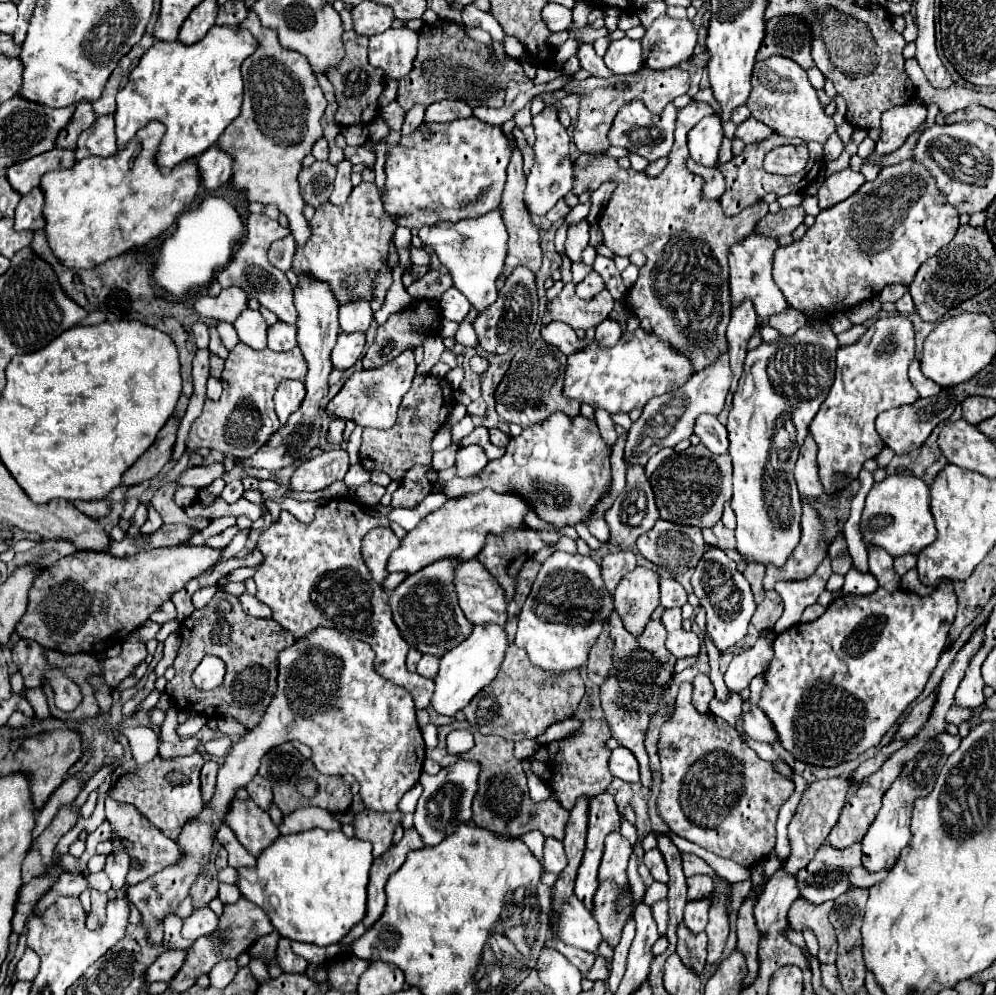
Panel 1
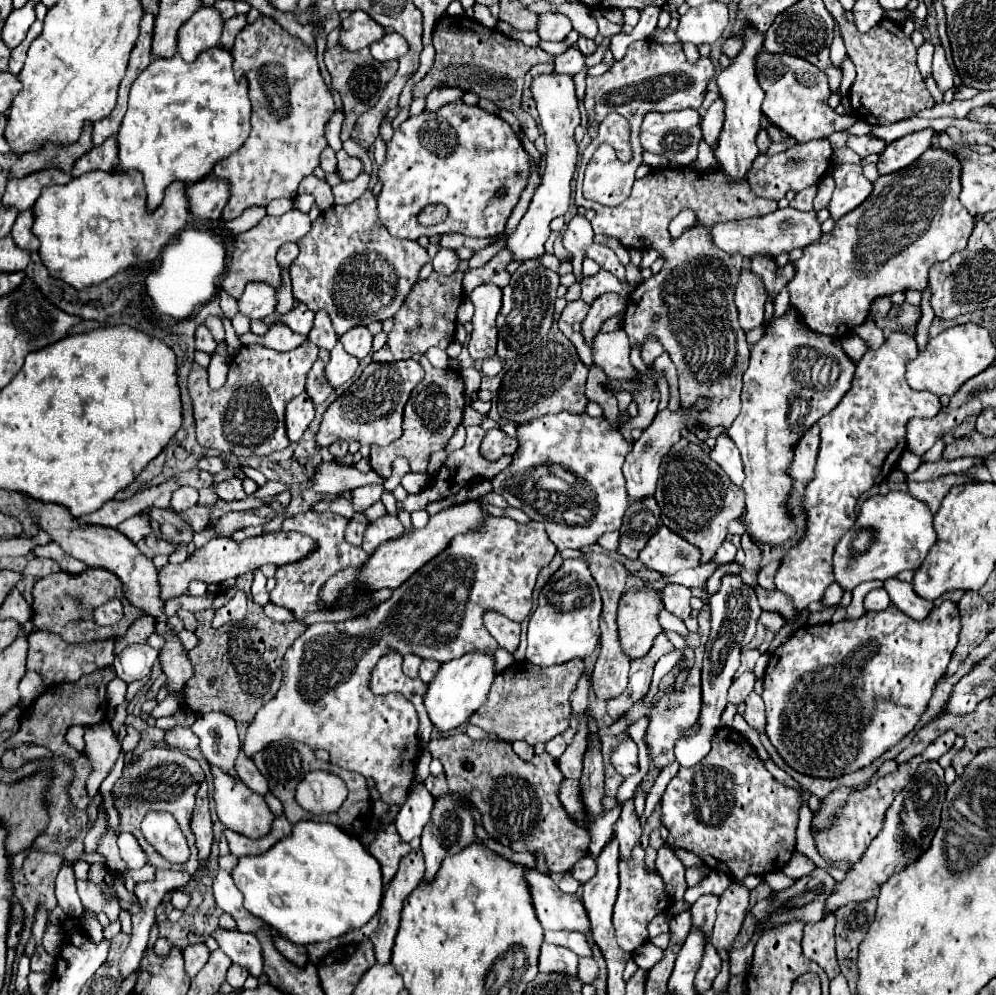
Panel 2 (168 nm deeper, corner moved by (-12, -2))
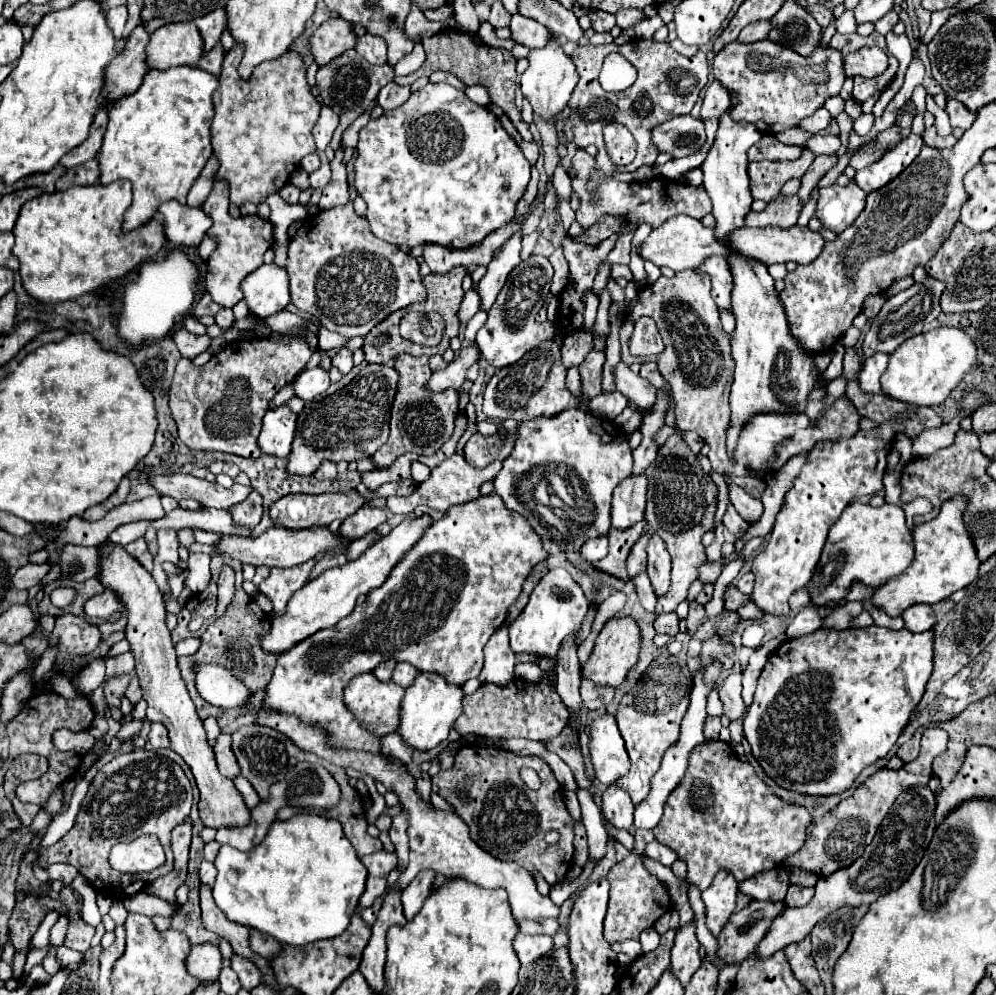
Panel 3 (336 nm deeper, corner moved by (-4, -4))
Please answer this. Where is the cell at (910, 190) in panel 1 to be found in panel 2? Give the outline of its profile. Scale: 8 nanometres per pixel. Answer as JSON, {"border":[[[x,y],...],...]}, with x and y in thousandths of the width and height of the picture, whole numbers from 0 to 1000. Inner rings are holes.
{"border":[[[933,150],[913,168],[895,176],[885,176],[877,184],[877,194],[862,208],[840,220],[834,234],[826,234],[818,244],[806,250],[806,258],[798,262],[798,276],[790,284],[790,290],[794,296],[794,307],[804,315],[812,331],[834,339],[844,339],[860,325],[868,323],[877,301],[899,292],[927,292],[931,288],[933,268],[941,262],[953,260],[959,252],[965,252],[971,246],[979,226],[979,220],[963,202],[963,174],[965,166],[961,160],[957,160],[957,156],[949,154],[947,150]]]}

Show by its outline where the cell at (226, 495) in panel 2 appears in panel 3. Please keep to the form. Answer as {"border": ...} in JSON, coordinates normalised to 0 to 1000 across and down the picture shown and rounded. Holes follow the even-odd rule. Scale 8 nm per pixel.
{"border":[[[172,475],[172,477],[156,477],[150,485],[158,491],[160,497],[168,497],[174,502],[196,502],[206,511],[226,512],[238,508],[248,502],[252,489],[234,487],[232,490],[222,489],[218,485],[210,485],[206,481],[198,481],[188,475]]]}

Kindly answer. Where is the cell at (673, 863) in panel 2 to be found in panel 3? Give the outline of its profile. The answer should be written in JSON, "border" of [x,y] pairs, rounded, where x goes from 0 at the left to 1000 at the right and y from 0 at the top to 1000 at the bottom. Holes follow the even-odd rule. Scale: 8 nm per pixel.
{"border":[[[654,845],[650,851],[648,851],[648,859],[652,863],[658,863],[666,869],[674,869],[676,865],[680,865],[680,857],[668,849],[664,849],[662,845]]]}

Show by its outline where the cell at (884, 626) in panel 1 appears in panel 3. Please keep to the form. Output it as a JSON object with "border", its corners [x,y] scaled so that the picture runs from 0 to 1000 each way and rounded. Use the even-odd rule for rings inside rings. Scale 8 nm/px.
{"border":[[[889,630],[850,632],[846,636],[820,632],[798,644],[788,644],[764,674],[756,709],[750,715],[748,741],[754,757],[782,791],[806,799],[840,799],[856,789],[860,779],[889,761],[915,723],[937,674],[937,638],[895,634]]]}

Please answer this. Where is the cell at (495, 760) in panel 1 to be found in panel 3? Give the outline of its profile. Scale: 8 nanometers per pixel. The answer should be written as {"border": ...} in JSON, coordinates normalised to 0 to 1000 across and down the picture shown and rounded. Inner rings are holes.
{"border":[[[467,749],[467,751],[461,753],[455,773],[439,777],[435,781],[435,789],[441,791],[441,799],[469,827],[473,843],[485,855],[489,855],[491,859],[495,859],[495,861],[499,861],[503,865],[521,867],[531,877],[541,875],[551,889],[557,889],[557,887],[567,883],[567,879],[569,879],[569,875],[571,875],[571,871],[575,867],[575,829],[577,829],[577,825],[573,823],[571,815],[567,813],[563,789],[555,781],[553,771],[543,761],[537,761],[537,759],[519,761],[517,757],[511,757],[511,755],[505,755],[505,753],[499,753],[499,751],[491,751],[491,749]],[[523,771],[535,771],[539,775],[539,779],[543,781],[543,793],[541,795],[531,795],[527,791],[527,787],[521,783],[521,773]],[[457,793],[467,793],[473,799],[473,807],[465,807],[457,799]],[[553,833],[559,833],[563,837],[563,843],[561,843],[559,849],[549,849],[545,845],[547,837],[553,835]]]}

